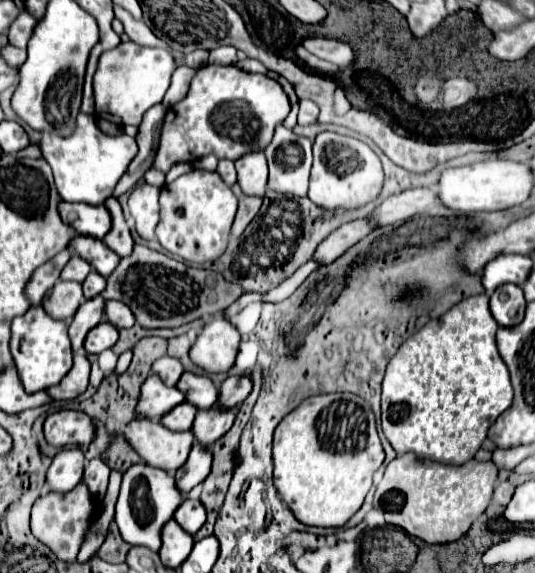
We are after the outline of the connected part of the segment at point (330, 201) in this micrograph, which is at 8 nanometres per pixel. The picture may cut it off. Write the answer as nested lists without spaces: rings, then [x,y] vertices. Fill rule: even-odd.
[[[323,131],[313,143],[313,169],[309,183],[309,199],[323,209],[357,209],[377,199],[383,185],[383,169],[379,157],[359,139]]]

